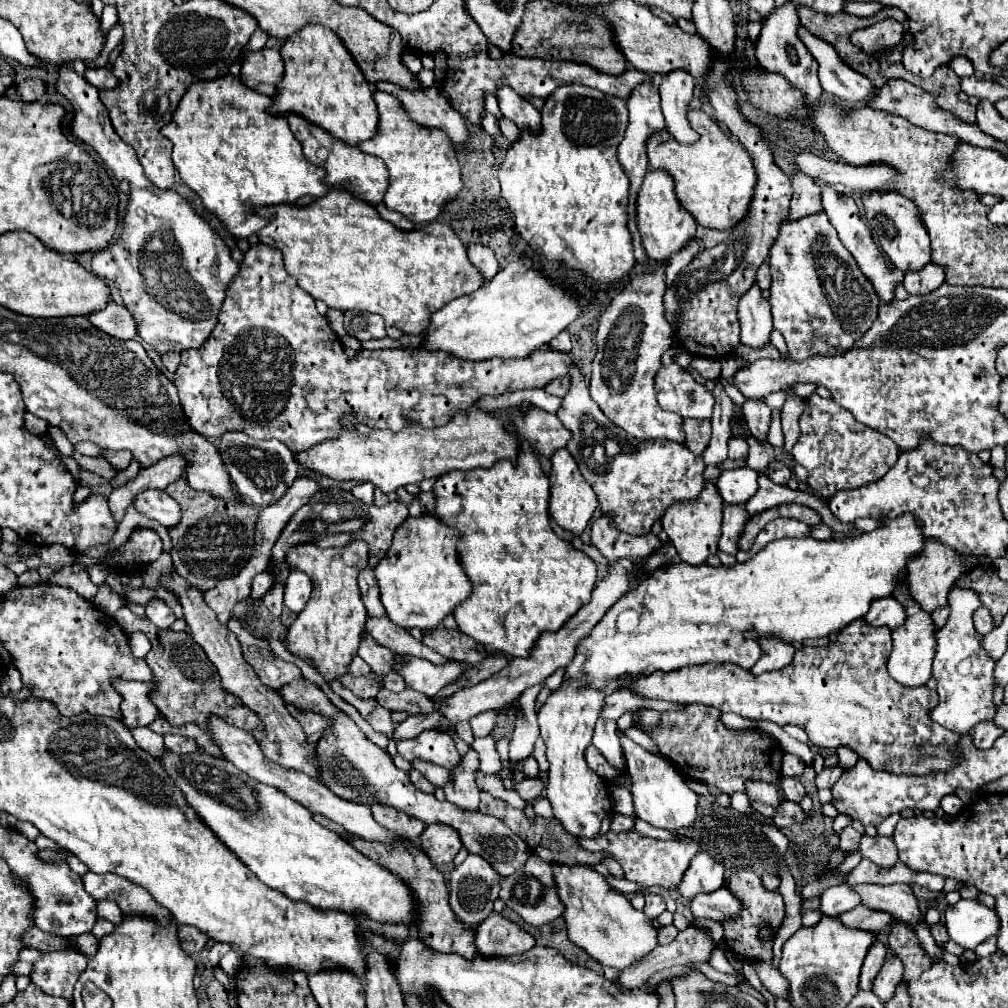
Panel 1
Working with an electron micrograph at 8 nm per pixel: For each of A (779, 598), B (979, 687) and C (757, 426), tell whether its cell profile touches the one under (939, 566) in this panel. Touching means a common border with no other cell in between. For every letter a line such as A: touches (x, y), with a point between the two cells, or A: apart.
A: touches (914, 559)
B: touches (948, 595)
C: apart

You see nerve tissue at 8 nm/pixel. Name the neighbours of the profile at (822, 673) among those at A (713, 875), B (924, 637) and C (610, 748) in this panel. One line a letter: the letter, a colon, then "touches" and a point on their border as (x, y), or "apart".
A: apart
B: touches (891, 675)
C: apart

